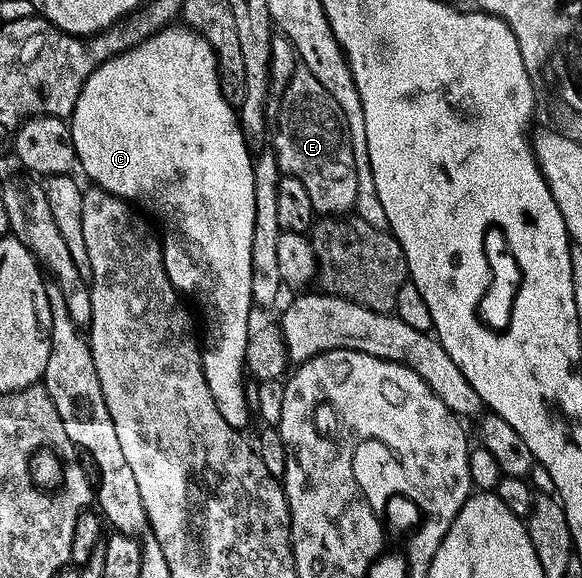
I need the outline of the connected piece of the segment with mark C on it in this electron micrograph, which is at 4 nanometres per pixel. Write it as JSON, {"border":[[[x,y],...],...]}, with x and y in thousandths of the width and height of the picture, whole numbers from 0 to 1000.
{"border":[[[290,45],[280,48],[277,55],[268,55],[251,73],[244,73],[203,97],[189,99],[175,114],[168,114],[151,131],[151,140],[141,149],[137,168],[131,178],[131,189],[124,192],[120,202],[120,220],[124,225],[124,244],[131,254],[131,273],[136,296],[144,296],[153,304],[156,317],[218,349],[230,346],[254,346],[261,358],[261,367],[282,386],[278,408],[282,431],[282,465],[292,481],[292,488],[311,509],[321,505],[351,505],[357,498],[357,490],[364,484],[364,471],[378,471],[378,505],[371,505],[357,519],[357,528],[351,533],[351,547],[357,552],[357,583],[347,588],[347,621],[351,625],[351,652],[354,668],[361,668],[361,682],[375,702],[375,716],[395,730],[395,737],[407,744],[419,744],[426,734],[426,713],[430,720],[430,692],[419,687],[419,651],[423,652],[423,631],[419,614],[426,597],[426,576],[430,559],[426,552],[436,538],[436,524],[431,512],[431,413],[436,408],[436,270],[428,251],[419,247],[419,234],[412,223],[409,194],[400,182],[388,176],[388,170],[378,154],[378,128],[371,121],[371,95],[368,87],[354,73],[351,62],[330,54],[321,45]]]}

